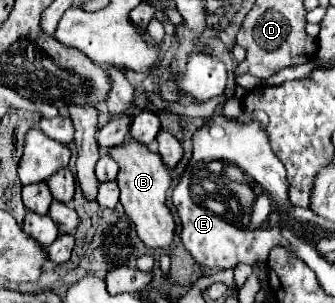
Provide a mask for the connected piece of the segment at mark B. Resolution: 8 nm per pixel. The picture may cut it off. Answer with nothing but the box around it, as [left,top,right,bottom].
[110,140,176,250]

